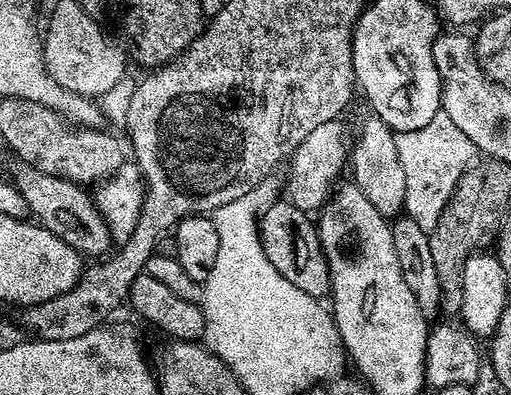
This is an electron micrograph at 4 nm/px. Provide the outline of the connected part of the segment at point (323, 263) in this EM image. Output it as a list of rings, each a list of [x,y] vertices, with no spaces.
[[[288,200],[273,202],[270,206],[268,203],[259,218],[259,233],[263,252],[267,256],[267,260],[271,260],[271,264],[275,264],[275,272],[279,272],[279,276],[291,280],[291,284],[295,284],[295,288],[303,288],[303,292],[307,292],[307,296],[318,300],[324,299],[324,294],[326,297],[330,293],[329,265],[325,259],[325,253],[321,251],[321,241],[317,235],[317,223],[308,213],[293,206]]]

